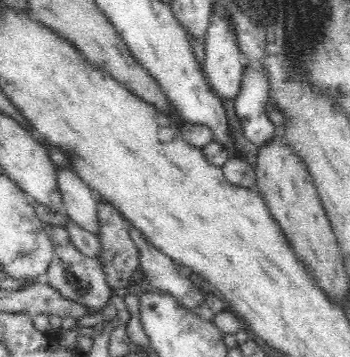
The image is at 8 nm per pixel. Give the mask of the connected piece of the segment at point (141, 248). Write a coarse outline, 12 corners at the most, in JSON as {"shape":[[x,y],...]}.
{"shape":[[128,221],[145,278],[113,290],[114,299],[148,289],[170,294],[206,320],[214,312],[206,294],[182,278],[177,264]]}

